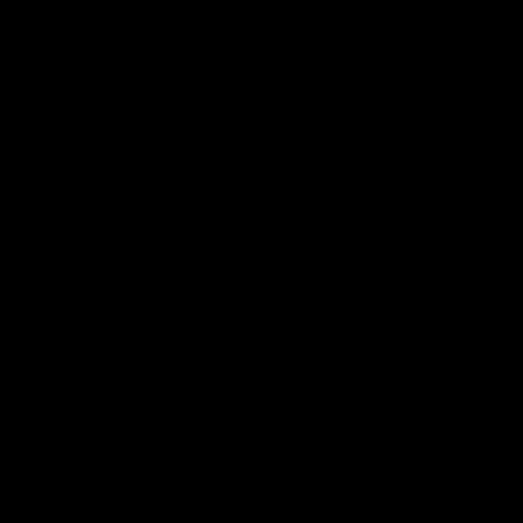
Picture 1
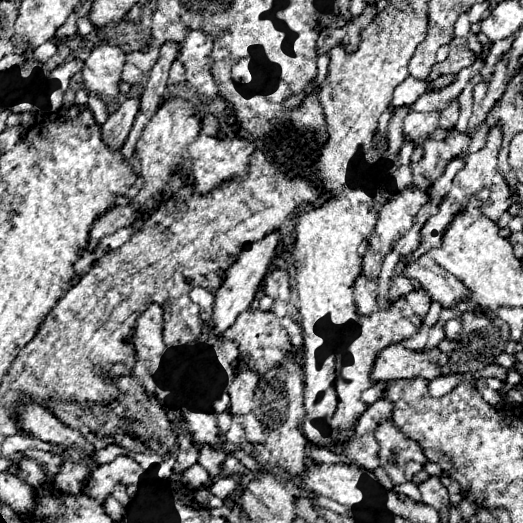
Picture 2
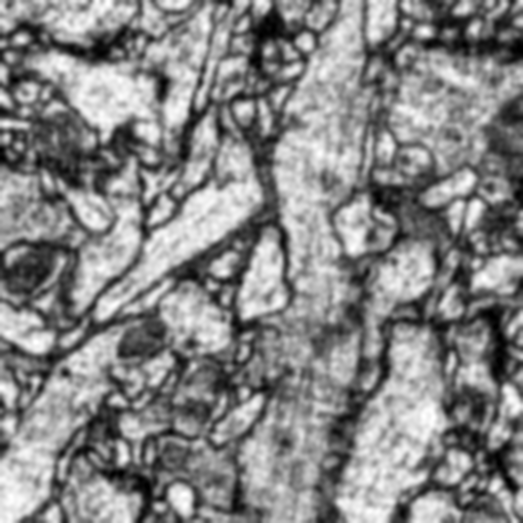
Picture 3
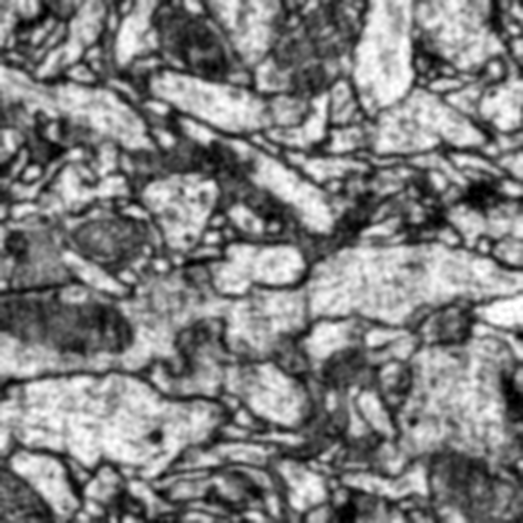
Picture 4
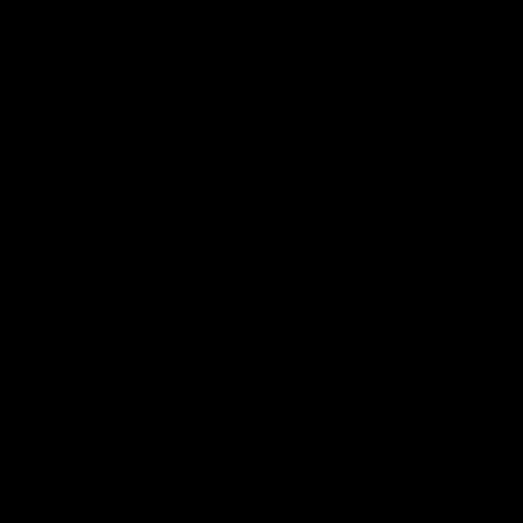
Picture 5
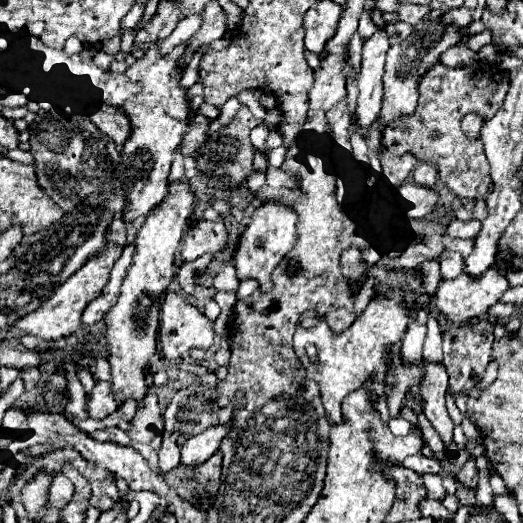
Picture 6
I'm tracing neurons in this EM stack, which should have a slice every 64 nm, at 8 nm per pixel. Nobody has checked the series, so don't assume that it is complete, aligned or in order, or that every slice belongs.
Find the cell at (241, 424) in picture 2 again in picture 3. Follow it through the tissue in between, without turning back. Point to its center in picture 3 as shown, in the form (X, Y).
(132, 378)

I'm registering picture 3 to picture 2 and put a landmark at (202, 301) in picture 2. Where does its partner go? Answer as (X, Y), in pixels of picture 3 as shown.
(266, 332)

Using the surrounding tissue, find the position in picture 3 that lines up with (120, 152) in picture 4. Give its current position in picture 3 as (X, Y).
(118, 369)

